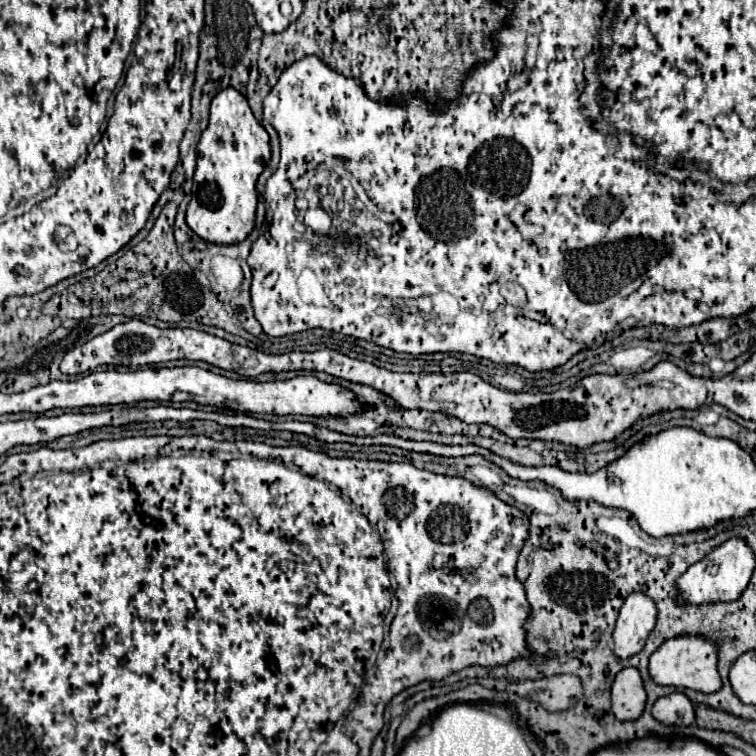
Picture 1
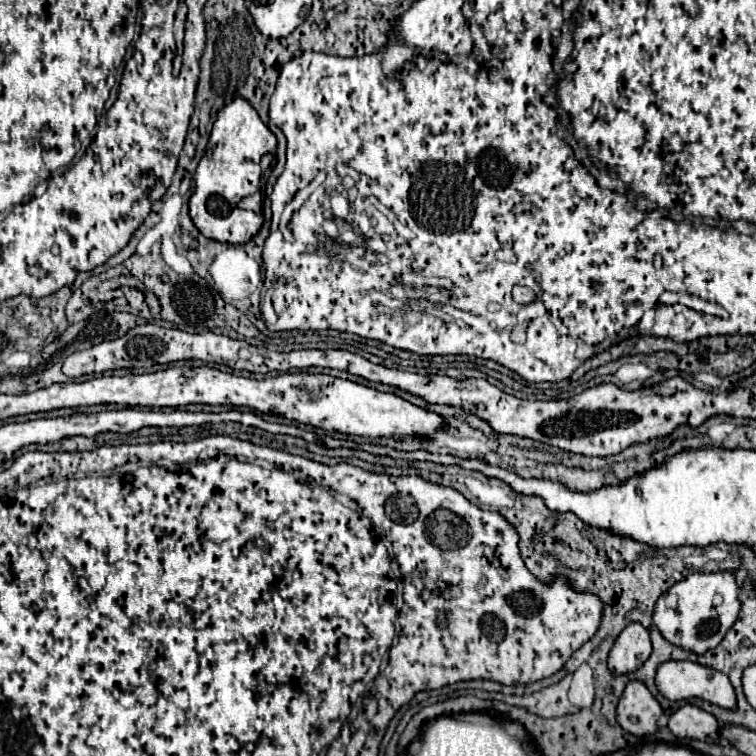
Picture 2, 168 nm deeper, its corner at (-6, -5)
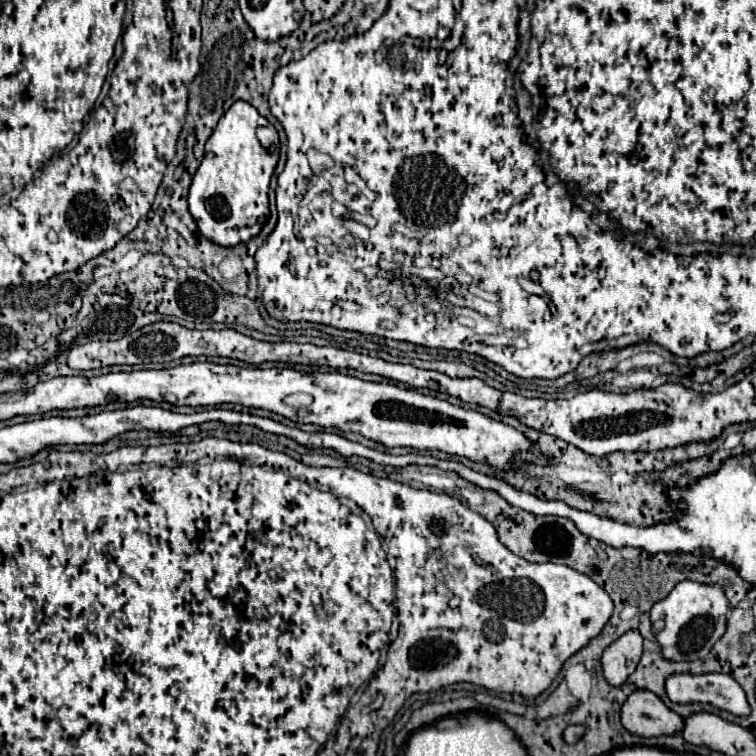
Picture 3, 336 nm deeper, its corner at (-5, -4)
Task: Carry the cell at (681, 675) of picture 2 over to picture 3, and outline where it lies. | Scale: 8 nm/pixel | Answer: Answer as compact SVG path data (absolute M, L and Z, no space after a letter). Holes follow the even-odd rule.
M675 673L665 681L667 697L675 703L711 703L733 715L749 715L749 703L741 685L725 673Z

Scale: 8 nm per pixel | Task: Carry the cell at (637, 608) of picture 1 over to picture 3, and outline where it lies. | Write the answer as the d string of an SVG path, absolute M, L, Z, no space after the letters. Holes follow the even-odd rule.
M637 629L627 631L617 641L613 641L601 657L603 675L609 685L623 685L627 677L637 669L643 653L643 637Z

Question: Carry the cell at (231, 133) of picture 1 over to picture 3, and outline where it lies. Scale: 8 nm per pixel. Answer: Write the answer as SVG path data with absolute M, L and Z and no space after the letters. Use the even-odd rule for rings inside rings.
M235 101L219 119L193 177L189 211L199 231L217 245L235 247L255 237L269 219L269 181L279 161L275 127L247 101Z

